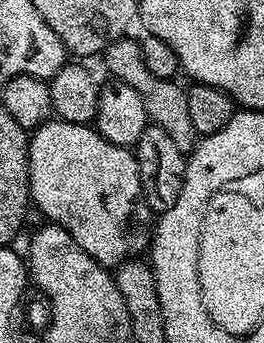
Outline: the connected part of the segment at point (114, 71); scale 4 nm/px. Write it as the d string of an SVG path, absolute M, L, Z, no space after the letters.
M130 36L120 37L106 47L105 58L106 66L110 69L109 77L113 81L128 84L128 88L136 88L140 100L144 100L147 119L153 125L164 128L164 132L168 132L170 139L176 143L176 148L180 148L182 154L189 155L200 136L192 128L192 119L188 112L187 87L185 85L177 86L179 84L177 81L154 75L144 64L141 41L133 42Z

